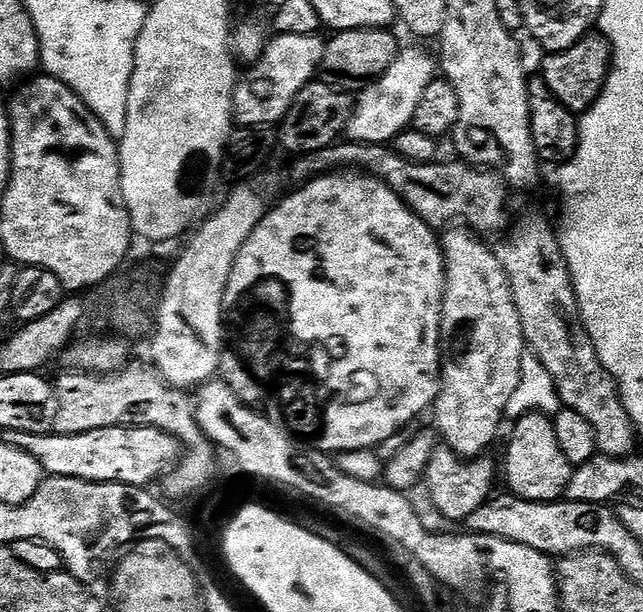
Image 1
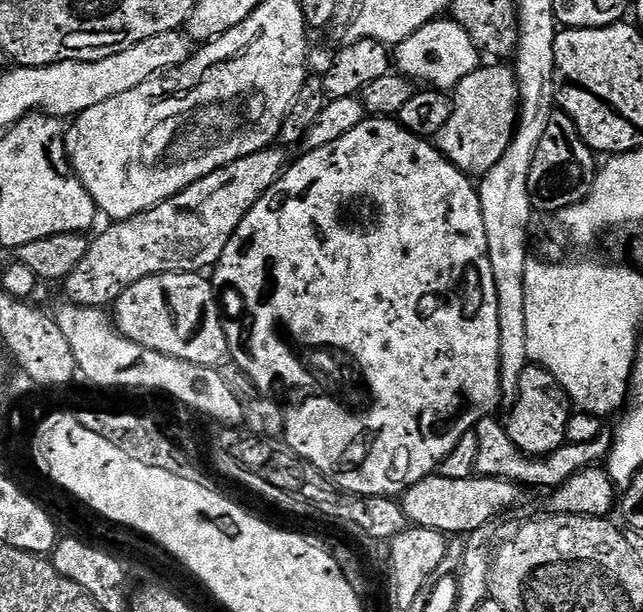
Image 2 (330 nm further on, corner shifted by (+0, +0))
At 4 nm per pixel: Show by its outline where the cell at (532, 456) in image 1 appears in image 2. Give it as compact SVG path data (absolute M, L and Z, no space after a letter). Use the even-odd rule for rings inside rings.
M529 363L528 368L522 370L522 382L511 408L512 413L506 419L510 442L514 442L514 446L527 456L547 457L566 443L566 422L570 422L574 405L550 370Z

